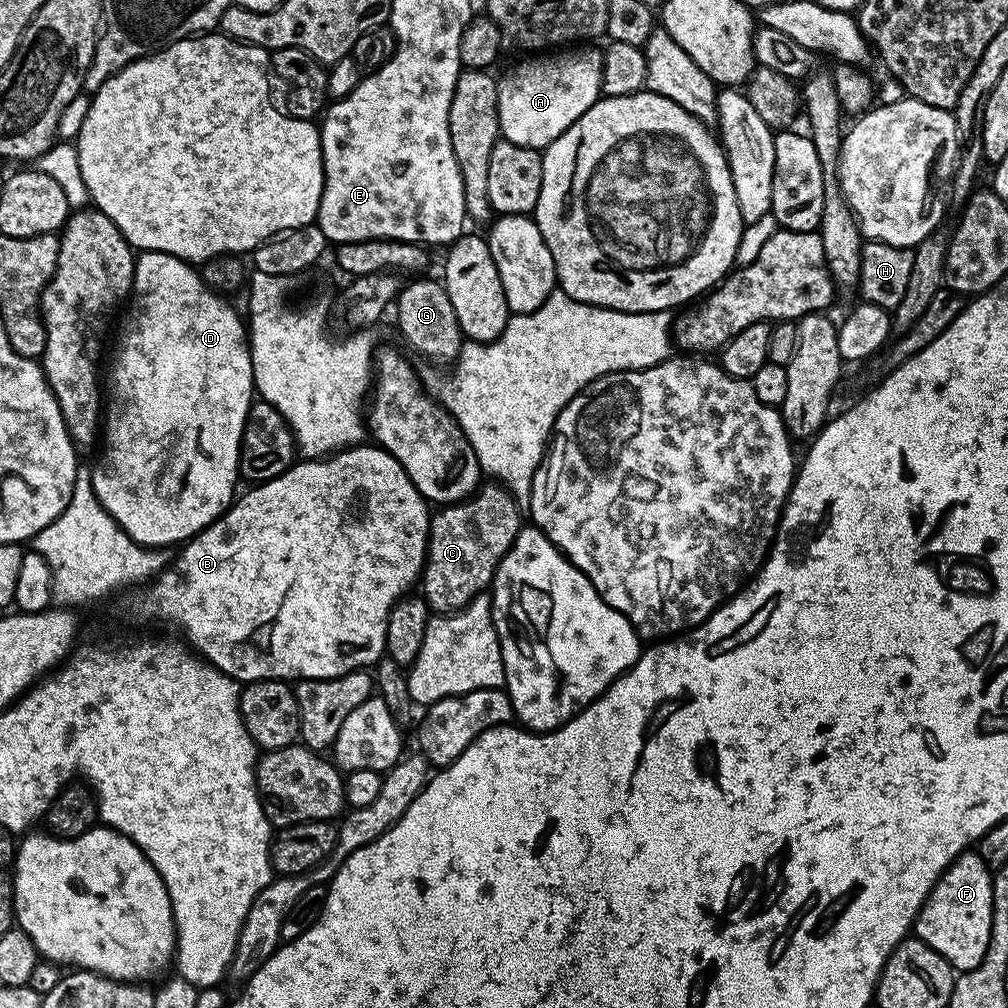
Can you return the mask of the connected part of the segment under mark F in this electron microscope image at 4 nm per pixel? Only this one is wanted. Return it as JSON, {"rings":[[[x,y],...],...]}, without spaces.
{"rings":[[[969,850],[956,857],[954,863],[938,878],[938,882],[930,890],[922,910],[916,916],[915,935],[926,942],[946,962],[952,964],[957,973],[969,972],[986,954],[986,946],[990,942],[990,922],[992,921],[992,872],[982,862],[979,851]]]}

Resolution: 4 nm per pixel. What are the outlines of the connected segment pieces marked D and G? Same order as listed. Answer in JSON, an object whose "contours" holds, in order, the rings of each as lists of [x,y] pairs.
{"contours":[[[[141,251],[136,256],[136,273],[134,274],[134,282],[132,283],[135,295],[131,297],[130,304],[133,304],[132,313],[128,316],[128,325],[124,328],[124,333],[120,336],[120,349],[116,352],[116,357],[112,360],[112,369],[109,370],[108,376],[106,372],[106,419],[102,424],[102,444],[104,440],[104,449],[100,452],[100,457],[96,460],[96,465],[91,465],[90,471],[92,473],[92,489],[98,498],[100,505],[110,514],[110,518],[114,518],[114,522],[118,522],[118,526],[122,526],[122,530],[126,530],[126,534],[131,538],[135,544],[142,544],[145,548],[159,548],[163,549],[164,544],[176,544],[187,542],[194,536],[200,535],[203,528],[207,528],[233,503],[234,495],[232,491],[238,485],[238,477],[240,475],[240,443],[242,442],[242,434],[244,433],[244,423],[248,417],[248,411],[254,399],[254,385],[252,382],[252,354],[248,342],[248,333],[246,331],[245,321],[235,309],[232,308],[231,303],[223,295],[217,294],[204,284],[204,279],[200,277],[199,271],[189,261],[180,260],[177,256],[171,256],[165,252],[146,252]]],[[[412,278],[403,285],[399,296],[394,301],[396,324],[404,335],[404,340],[412,348],[425,352],[434,359],[451,361],[460,353],[462,333],[458,326],[458,314],[454,314],[454,306],[450,302],[450,294],[446,294],[443,283],[432,280]]]]}

